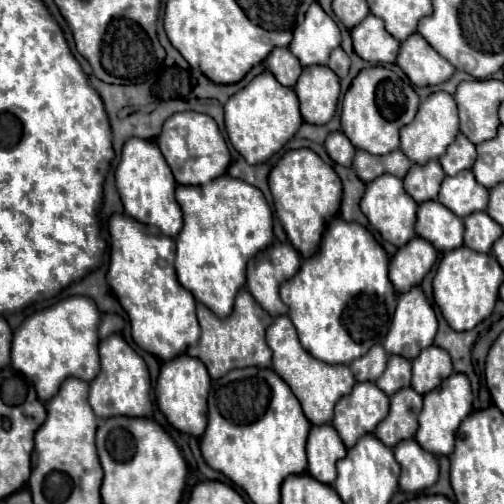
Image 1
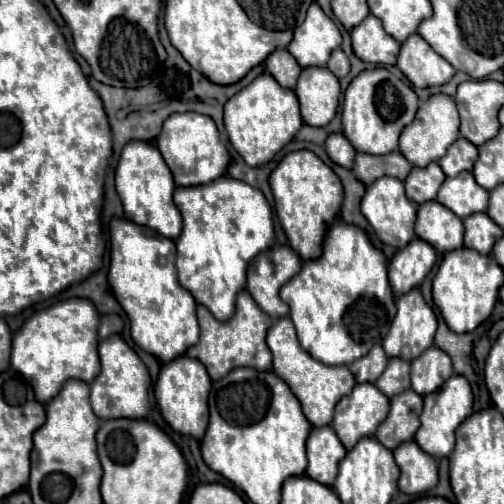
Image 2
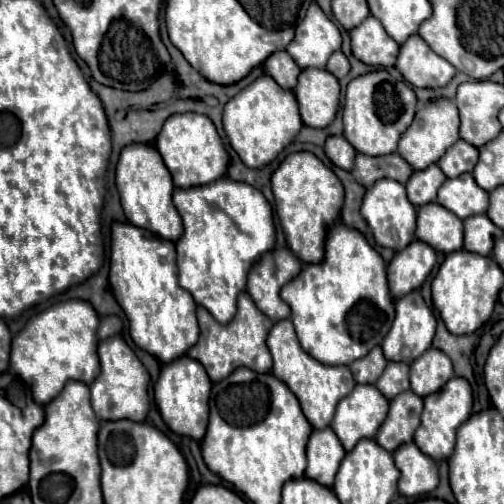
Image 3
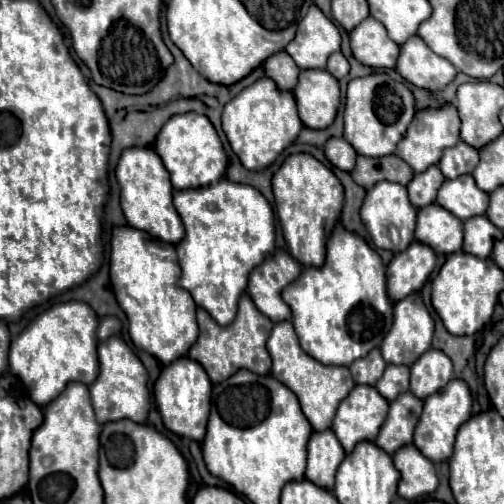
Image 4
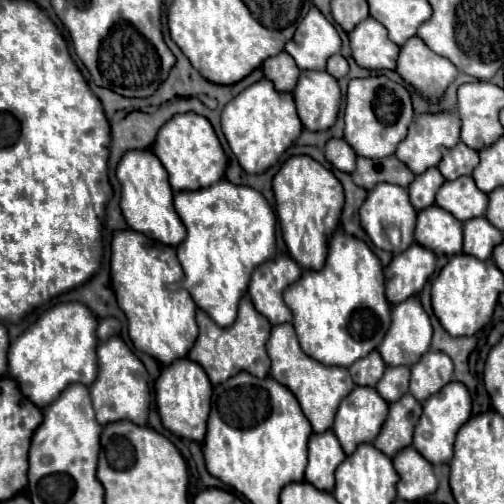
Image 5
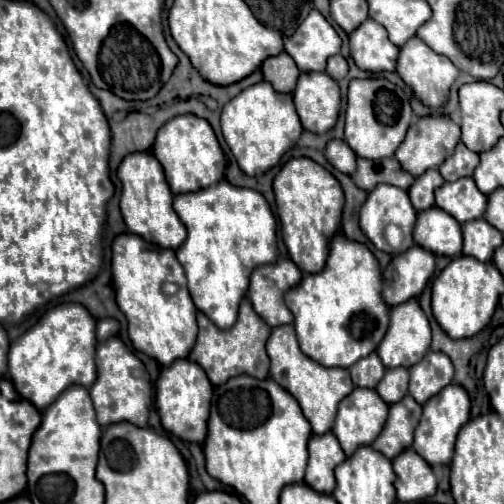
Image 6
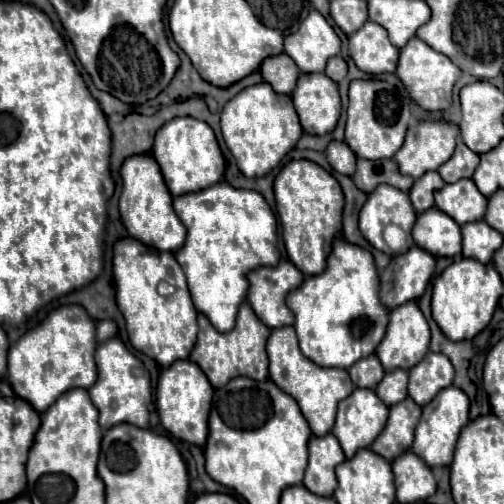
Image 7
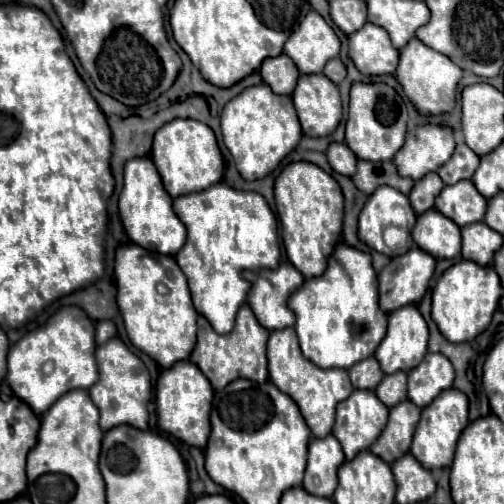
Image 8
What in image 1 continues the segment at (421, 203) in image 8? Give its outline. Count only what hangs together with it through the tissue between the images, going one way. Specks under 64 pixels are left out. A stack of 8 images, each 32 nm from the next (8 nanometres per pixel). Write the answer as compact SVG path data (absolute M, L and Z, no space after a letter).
M430 160L428 164L414 164L404 176L406 192L416 200L434 200L440 190L440 182L444 178L444 170L440 168L438 160Z

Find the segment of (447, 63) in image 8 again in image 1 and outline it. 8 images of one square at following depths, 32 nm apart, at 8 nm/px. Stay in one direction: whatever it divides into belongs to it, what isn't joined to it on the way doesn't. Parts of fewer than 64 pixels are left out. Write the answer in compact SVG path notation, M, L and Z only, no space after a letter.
M418 32L402 42L396 64L406 72L410 82L416 86L442 84L456 70Z

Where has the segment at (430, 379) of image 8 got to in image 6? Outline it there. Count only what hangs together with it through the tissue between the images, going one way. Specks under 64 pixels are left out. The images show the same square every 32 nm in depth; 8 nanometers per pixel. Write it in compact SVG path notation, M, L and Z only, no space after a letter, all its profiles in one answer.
M430 350L424 360L410 368L410 394L418 404L424 404L428 398L440 392L440 388L448 386L452 382L452 376L452 360L442 352Z

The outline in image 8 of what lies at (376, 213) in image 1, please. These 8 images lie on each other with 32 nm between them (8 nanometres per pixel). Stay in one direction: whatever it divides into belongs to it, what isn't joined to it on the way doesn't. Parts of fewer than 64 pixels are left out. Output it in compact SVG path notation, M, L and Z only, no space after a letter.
M380 186L376 192L372 192L360 212L358 220L358 232L360 238L374 250L394 256L396 252L390 250L384 240L382 232L386 226L400 226L406 232L412 230L412 224L416 222L416 212L412 212L412 206L408 204L408 196L392 186Z

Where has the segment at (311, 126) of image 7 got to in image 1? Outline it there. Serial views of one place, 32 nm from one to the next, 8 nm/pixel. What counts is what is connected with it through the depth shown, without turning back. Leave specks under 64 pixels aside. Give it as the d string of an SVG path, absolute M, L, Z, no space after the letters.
M306 66L294 90L300 100L300 112L304 122L330 122L340 96L340 80L328 66Z

